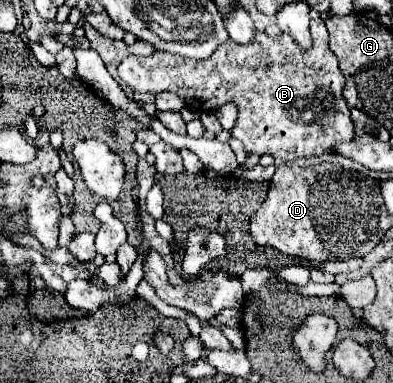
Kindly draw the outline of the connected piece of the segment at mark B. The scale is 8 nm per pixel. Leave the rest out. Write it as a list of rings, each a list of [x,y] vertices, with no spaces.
[[[257,31],[254,43],[241,45],[233,39],[227,39],[207,61],[185,59],[181,55],[169,55],[161,51],[155,51],[149,57],[129,55],[117,67],[117,75],[137,93],[171,91],[185,101],[185,107],[197,111],[215,111],[225,103],[235,103],[239,115],[233,127],[233,137],[243,141],[245,147],[255,155],[269,153],[277,161],[293,161],[301,157],[329,153],[329,147],[333,147],[333,143],[353,141],[353,123],[349,117],[349,107],[341,95],[345,77],[339,69],[337,57],[327,45],[327,35],[311,37],[313,47],[309,51],[303,51],[289,35],[269,37],[265,31]]]

